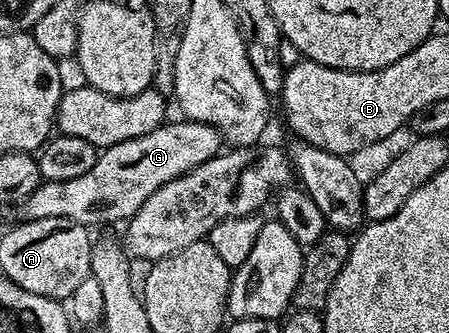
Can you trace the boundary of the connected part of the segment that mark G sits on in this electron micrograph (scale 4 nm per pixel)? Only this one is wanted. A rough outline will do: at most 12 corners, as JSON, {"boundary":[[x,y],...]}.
{"boundary":[[170,120],[100,150],[91,171],[42,181],[29,219],[128,222],[222,152],[207,123]]}

